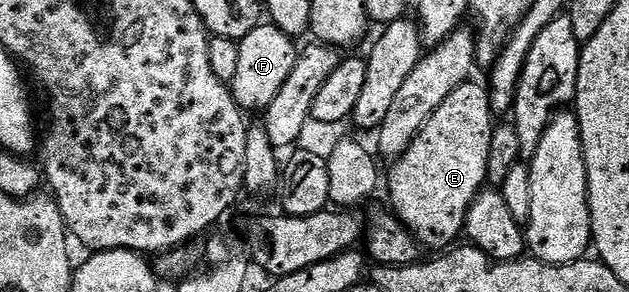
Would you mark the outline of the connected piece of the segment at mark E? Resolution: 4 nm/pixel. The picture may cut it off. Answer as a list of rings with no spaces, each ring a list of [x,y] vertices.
[[[477,80],[465,82],[436,108],[410,147],[391,165],[393,213],[427,251],[449,251],[463,237],[470,205],[487,185],[488,144],[492,144],[495,125],[489,89]]]

